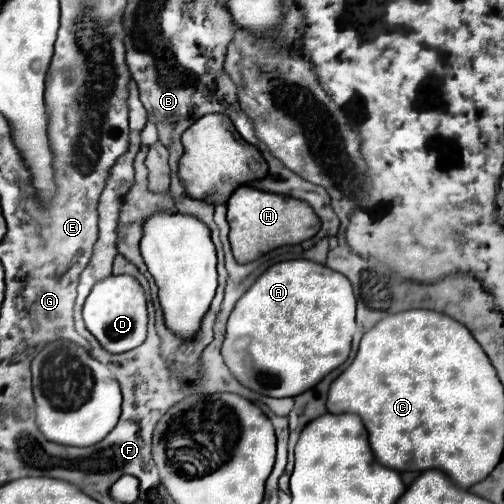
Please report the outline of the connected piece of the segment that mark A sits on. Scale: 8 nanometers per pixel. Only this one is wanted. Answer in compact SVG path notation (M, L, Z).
M310 260L270 266L236 302L228 318L222 356L246 388L272 396L298 396L348 360L356 332L356 296L350 280Z

